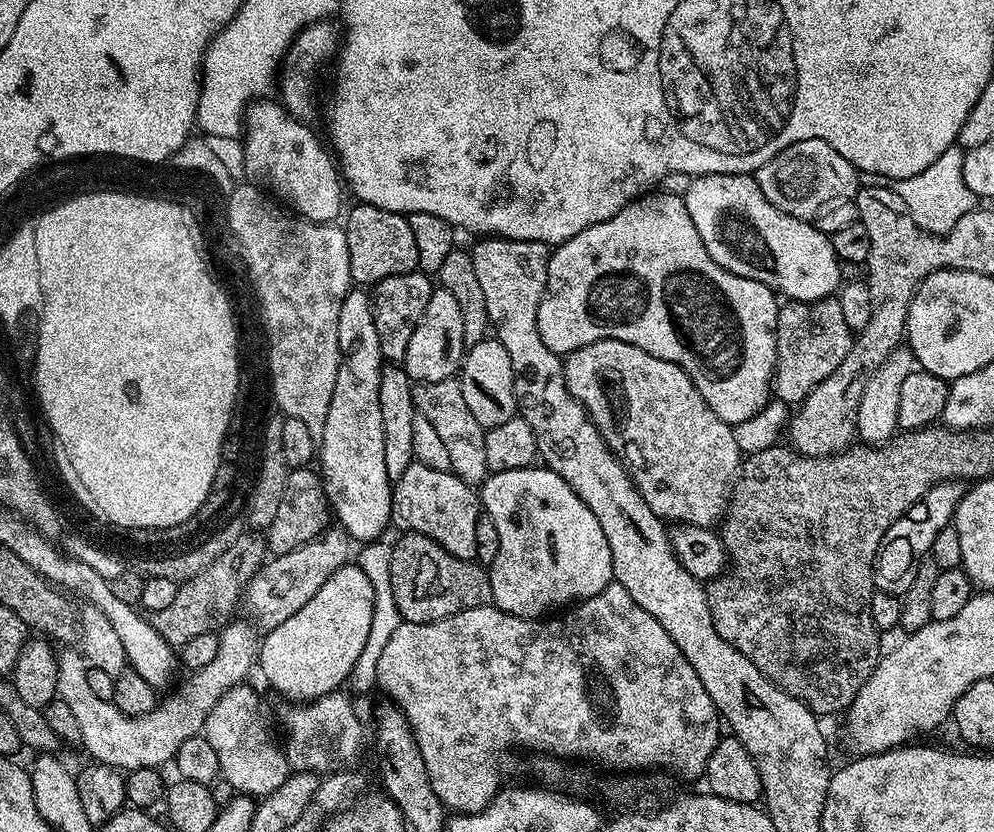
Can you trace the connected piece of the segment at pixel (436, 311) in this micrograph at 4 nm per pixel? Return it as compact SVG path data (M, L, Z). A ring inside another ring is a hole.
M433 287L430 302L426 302L426 310L422 310L422 318L418 318L414 334L410 334L410 346L406 346L402 361L404 373L416 384L453 379L459 373L465 351L462 313L458 302L454 294L450 294L450 290Z

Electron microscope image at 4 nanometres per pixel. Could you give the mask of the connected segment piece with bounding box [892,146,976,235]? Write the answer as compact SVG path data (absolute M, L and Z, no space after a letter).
M953 146L946 149L938 160L932 162L921 174L913 178L900 179L893 183L895 193L906 203L911 218L920 229L936 235L944 235L954 228L954 224L963 214L971 212L976 204L976 197L966 186L962 178L963 149Z

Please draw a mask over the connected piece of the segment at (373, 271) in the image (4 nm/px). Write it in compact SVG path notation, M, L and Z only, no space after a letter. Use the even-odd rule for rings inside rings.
M353 203L348 221L342 227L346 234L346 246L350 250L350 274L356 286L374 286L382 278L413 271L418 265L418 246L414 246L414 234L410 222L402 212L382 210L373 204Z

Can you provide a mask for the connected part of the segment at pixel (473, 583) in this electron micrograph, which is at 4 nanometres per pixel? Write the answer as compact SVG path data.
M405 532L400 541L392 544L390 554L390 586L394 590L394 602L400 611L401 621L410 624L425 624L446 618L450 614L458 614L462 610L477 608L489 603L492 599L492 587L487 571L481 565L462 558L454 558L438 542L426 538L417 532Z

